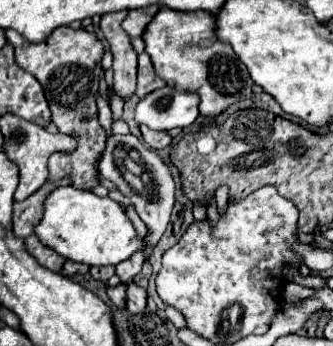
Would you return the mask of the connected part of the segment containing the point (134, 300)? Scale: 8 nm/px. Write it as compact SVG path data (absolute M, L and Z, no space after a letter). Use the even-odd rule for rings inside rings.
M130 283L126 291L126 309L130 313L140 313L146 307L146 289Z

